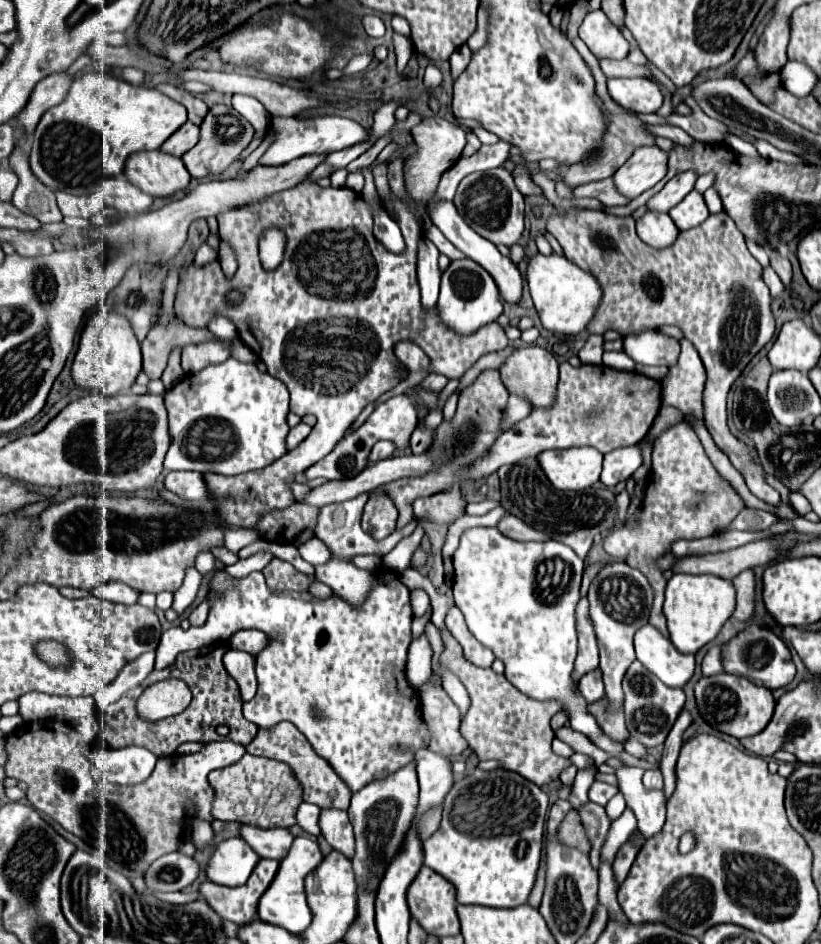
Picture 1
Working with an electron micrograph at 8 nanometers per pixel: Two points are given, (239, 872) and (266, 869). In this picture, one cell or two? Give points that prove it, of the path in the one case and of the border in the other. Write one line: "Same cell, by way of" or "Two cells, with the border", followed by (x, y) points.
Two cells, with the border (208, 881), (228, 887), (243, 886), (255, 871), (259, 860), (262, 859)

